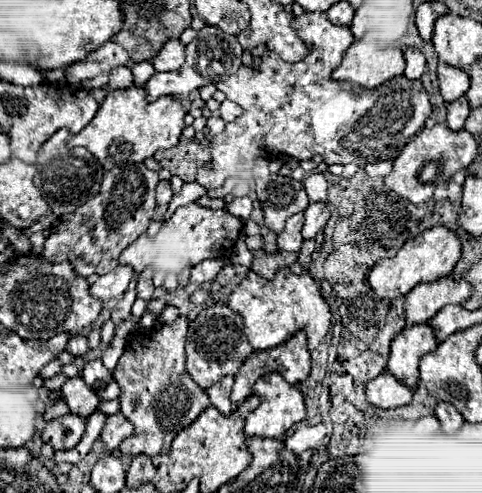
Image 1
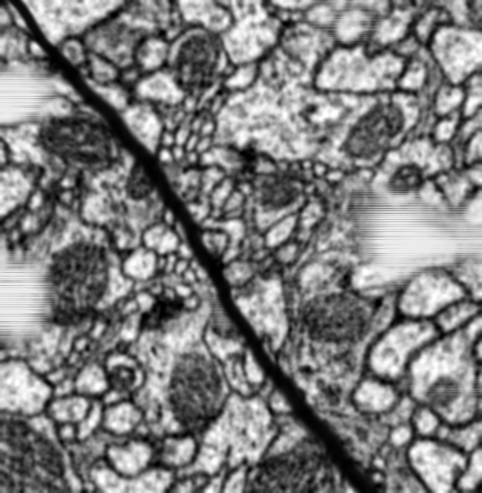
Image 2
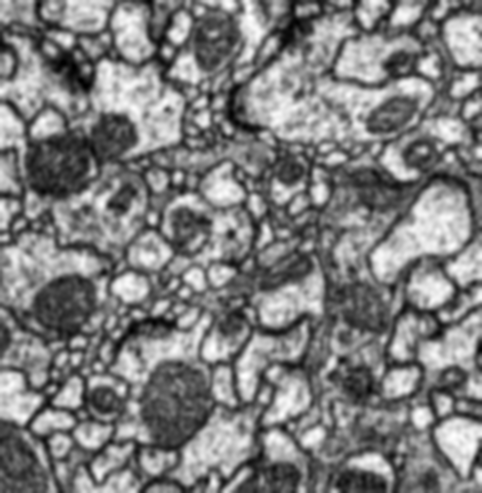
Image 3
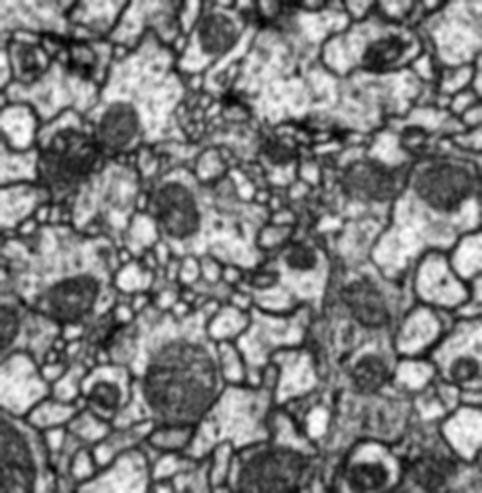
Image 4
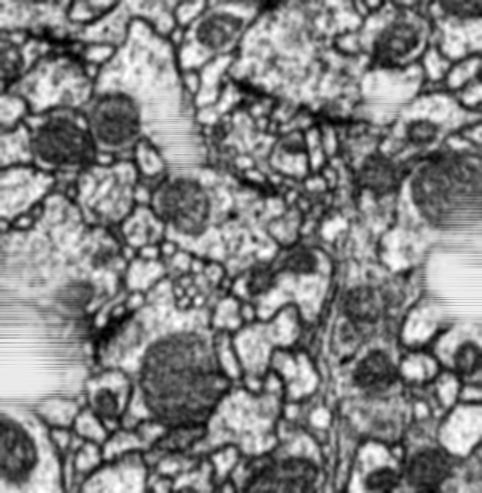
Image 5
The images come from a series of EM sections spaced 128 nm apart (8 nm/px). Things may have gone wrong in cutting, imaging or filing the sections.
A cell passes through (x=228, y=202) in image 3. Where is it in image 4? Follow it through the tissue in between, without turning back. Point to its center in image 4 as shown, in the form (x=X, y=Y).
(x=209, y=166)

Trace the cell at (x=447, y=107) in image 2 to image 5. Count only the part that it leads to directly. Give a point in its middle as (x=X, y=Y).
(x=469, y=68)

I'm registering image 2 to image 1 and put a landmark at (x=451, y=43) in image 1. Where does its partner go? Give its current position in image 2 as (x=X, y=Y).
(x=452, y=64)

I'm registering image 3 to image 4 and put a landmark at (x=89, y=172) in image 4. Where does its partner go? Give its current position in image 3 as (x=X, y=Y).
(x=82, y=174)

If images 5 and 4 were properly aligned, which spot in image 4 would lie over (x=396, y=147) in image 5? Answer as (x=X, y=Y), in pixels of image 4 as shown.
(x=387, y=144)

